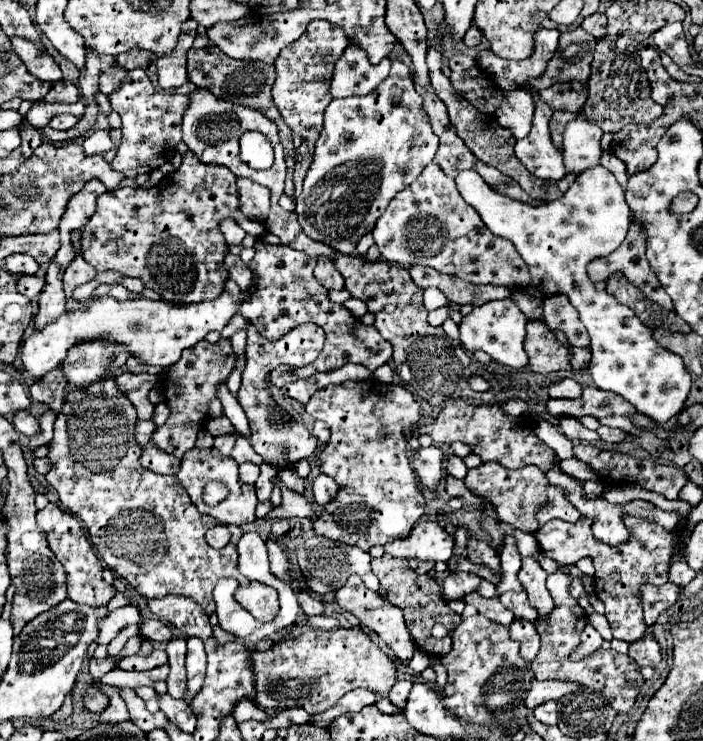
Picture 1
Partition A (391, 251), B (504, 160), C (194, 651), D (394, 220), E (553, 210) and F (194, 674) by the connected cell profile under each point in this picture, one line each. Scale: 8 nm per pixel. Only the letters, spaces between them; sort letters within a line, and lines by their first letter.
A D
B
C F
E

